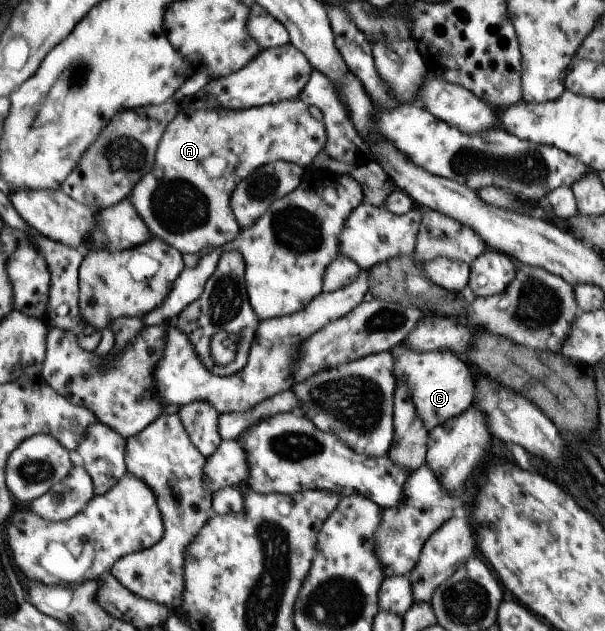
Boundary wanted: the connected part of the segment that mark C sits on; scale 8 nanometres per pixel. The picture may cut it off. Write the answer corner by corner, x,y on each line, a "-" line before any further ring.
401,345
390,350
394,358
396,385
403,383
410,392
410,399
423,428
430,431
439,423
455,418
474,401
474,377
457,354
449,351
415,352

